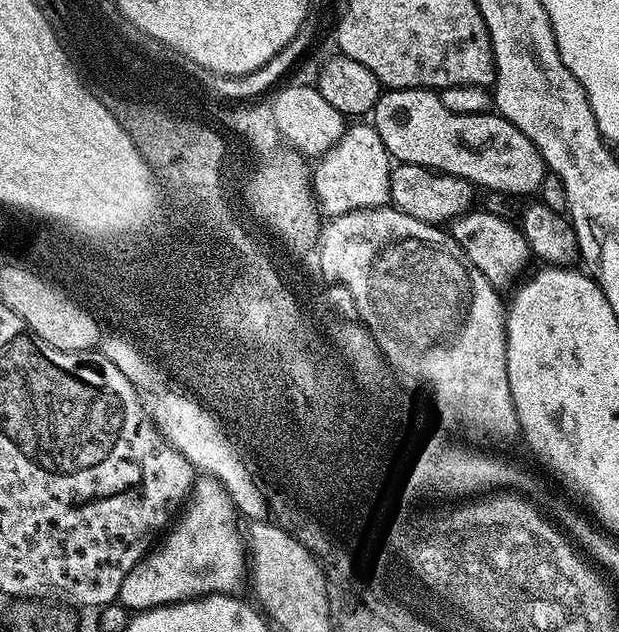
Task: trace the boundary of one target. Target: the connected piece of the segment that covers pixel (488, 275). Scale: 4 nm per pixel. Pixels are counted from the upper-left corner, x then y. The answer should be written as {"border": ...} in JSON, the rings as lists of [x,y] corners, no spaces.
{"border":[[[472,210],[458,220],[450,221],[449,231],[465,250],[469,262],[485,274],[485,278],[496,290],[504,290],[527,268],[527,260],[532,259],[527,239],[523,236],[523,229],[518,223],[506,220],[504,217],[494,216],[486,210]]]}

